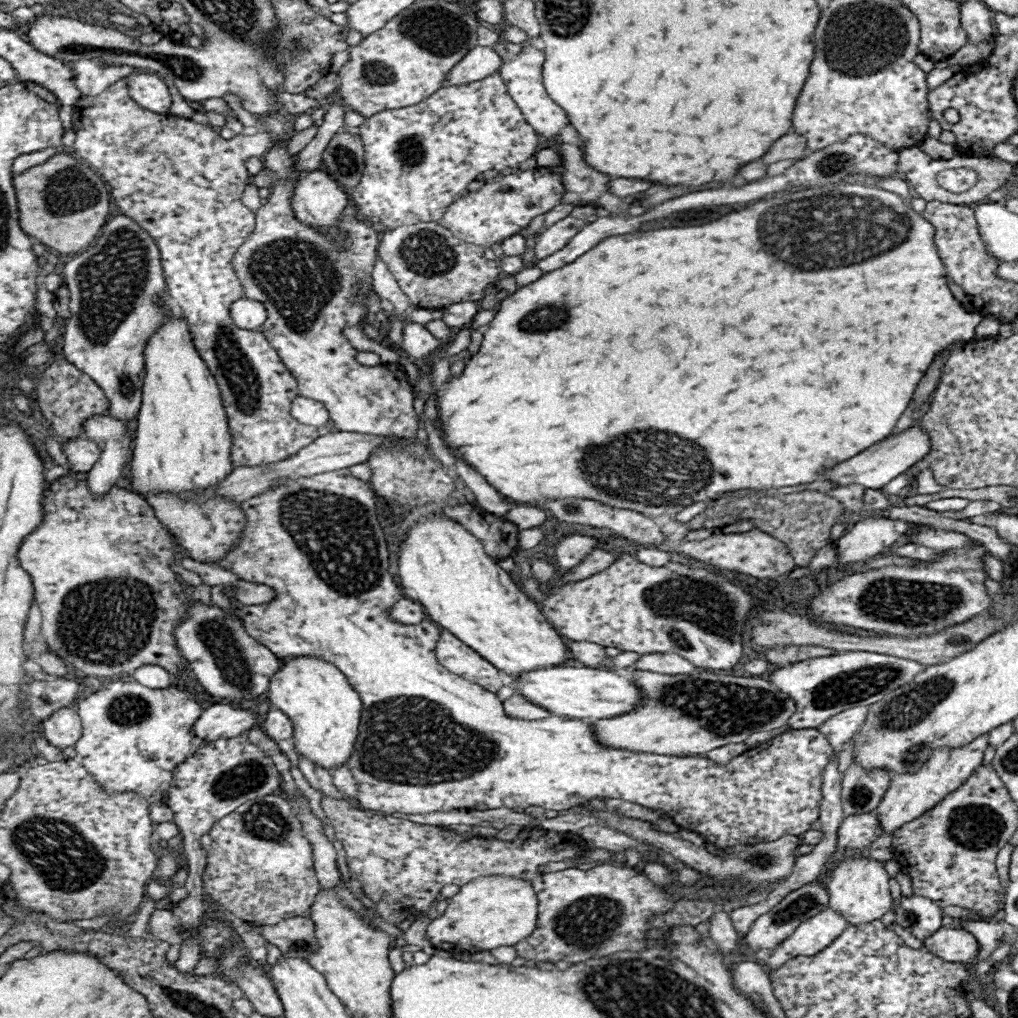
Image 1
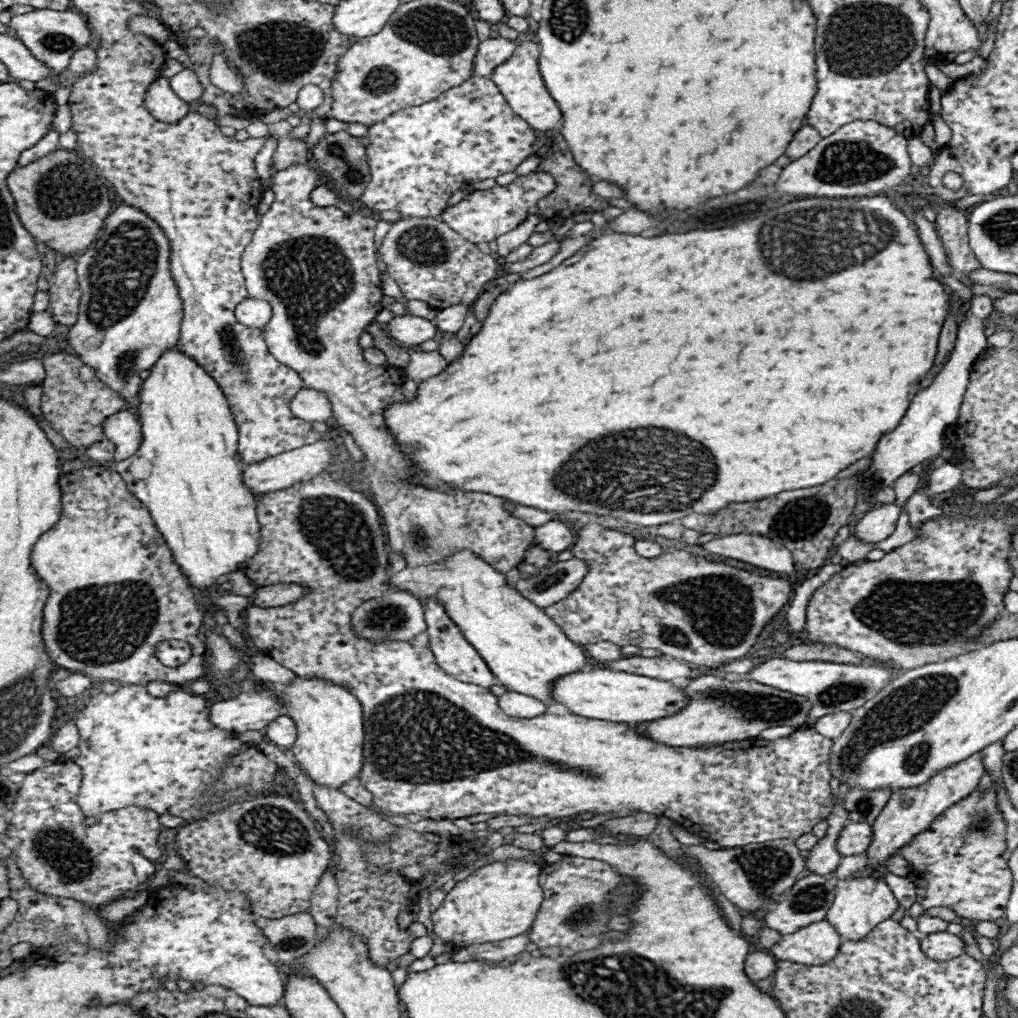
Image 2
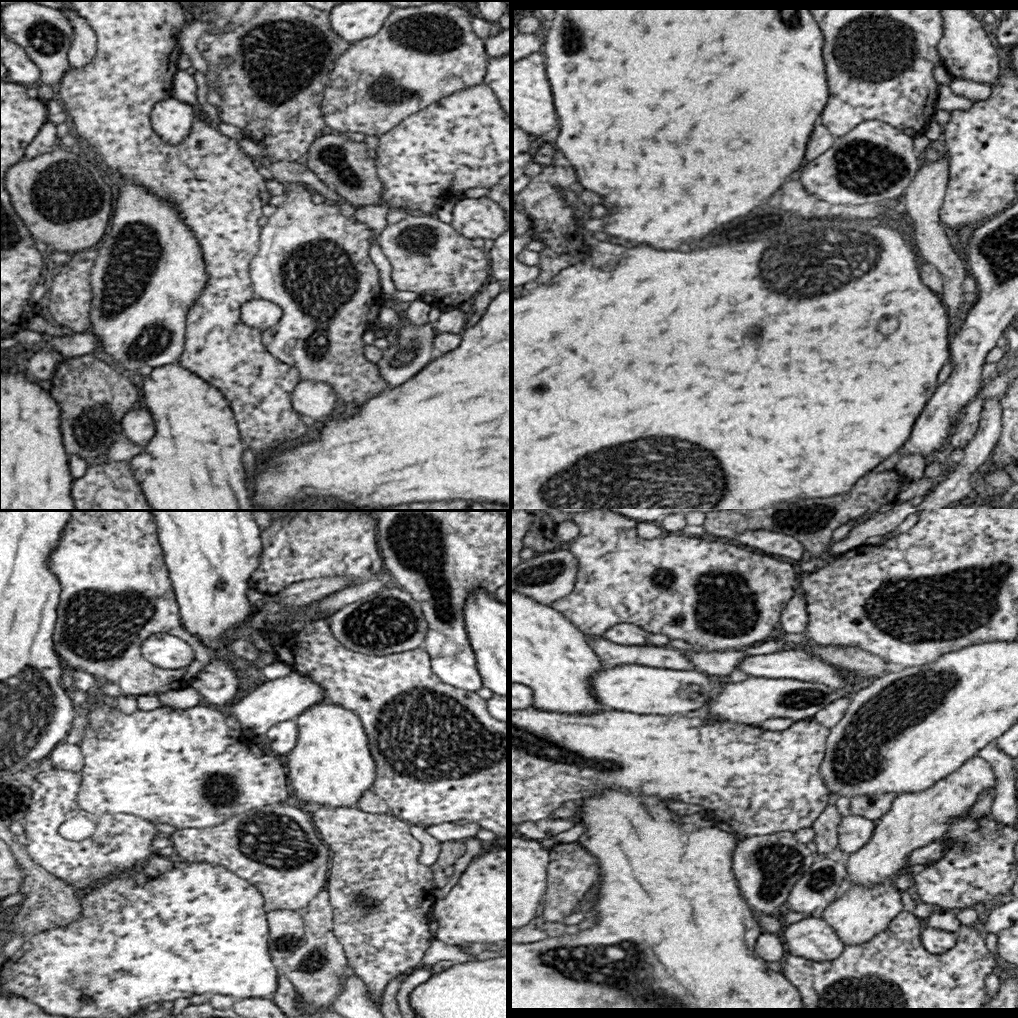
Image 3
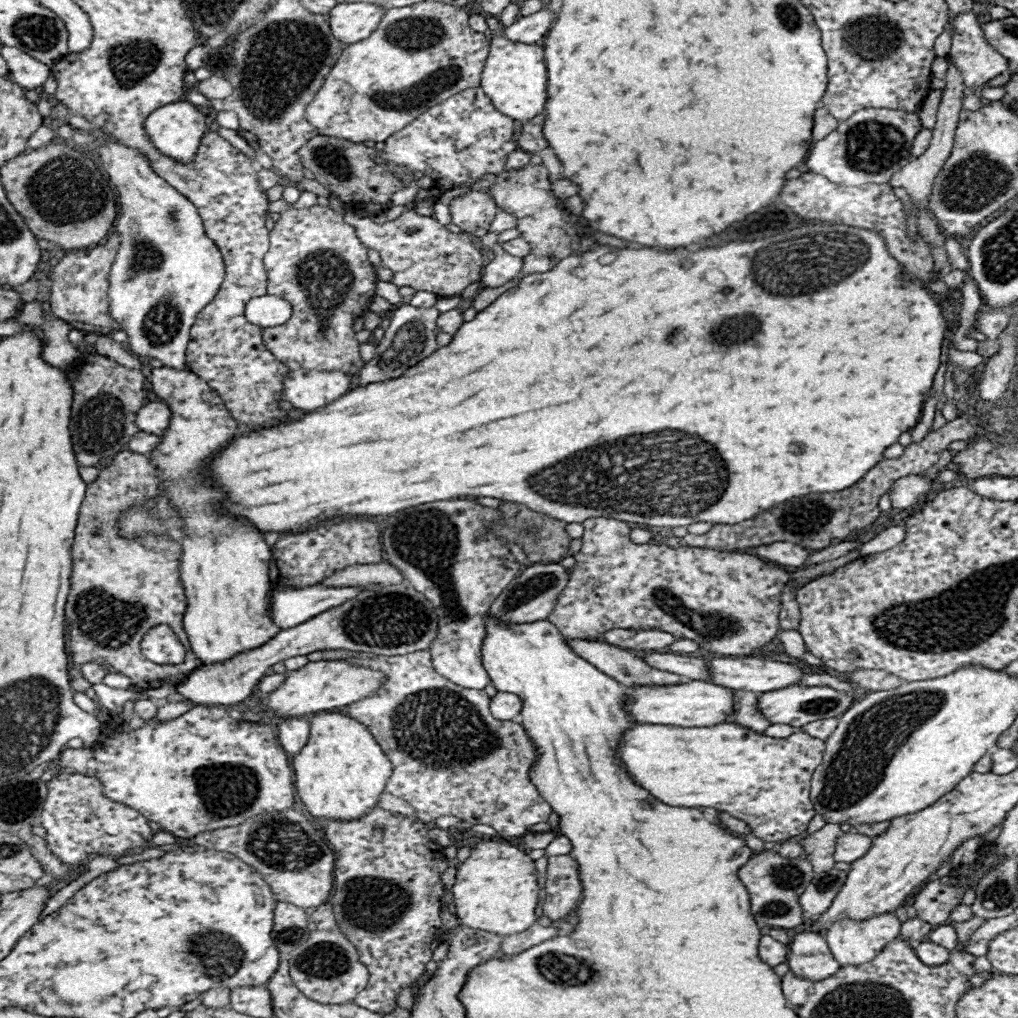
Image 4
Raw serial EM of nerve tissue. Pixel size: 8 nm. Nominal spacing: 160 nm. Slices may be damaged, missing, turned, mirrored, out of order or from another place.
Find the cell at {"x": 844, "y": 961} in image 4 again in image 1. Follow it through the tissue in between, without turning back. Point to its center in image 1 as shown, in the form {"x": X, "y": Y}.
{"x": 858, "y": 889}

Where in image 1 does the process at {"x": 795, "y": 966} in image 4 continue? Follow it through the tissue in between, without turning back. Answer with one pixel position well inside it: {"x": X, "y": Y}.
{"x": 811, "y": 937}

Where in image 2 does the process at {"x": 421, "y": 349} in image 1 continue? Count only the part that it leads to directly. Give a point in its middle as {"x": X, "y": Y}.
{"x": 407, "y": 330}

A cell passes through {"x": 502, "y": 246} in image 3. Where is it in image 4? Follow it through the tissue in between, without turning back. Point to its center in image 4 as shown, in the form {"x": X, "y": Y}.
{"x": 503, "y": 267}

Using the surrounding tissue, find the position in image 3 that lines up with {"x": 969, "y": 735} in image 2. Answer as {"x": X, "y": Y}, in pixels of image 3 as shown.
{"x": 972, "y": 725}

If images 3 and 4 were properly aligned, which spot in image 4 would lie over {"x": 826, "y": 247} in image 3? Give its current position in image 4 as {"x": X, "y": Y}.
{"x": 822, "y": 237}

